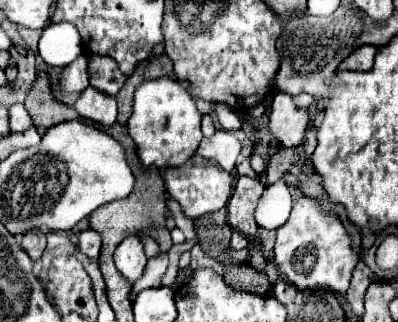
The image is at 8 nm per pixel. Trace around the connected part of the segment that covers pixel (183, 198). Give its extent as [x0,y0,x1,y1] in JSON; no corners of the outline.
[163,156,233,220]

